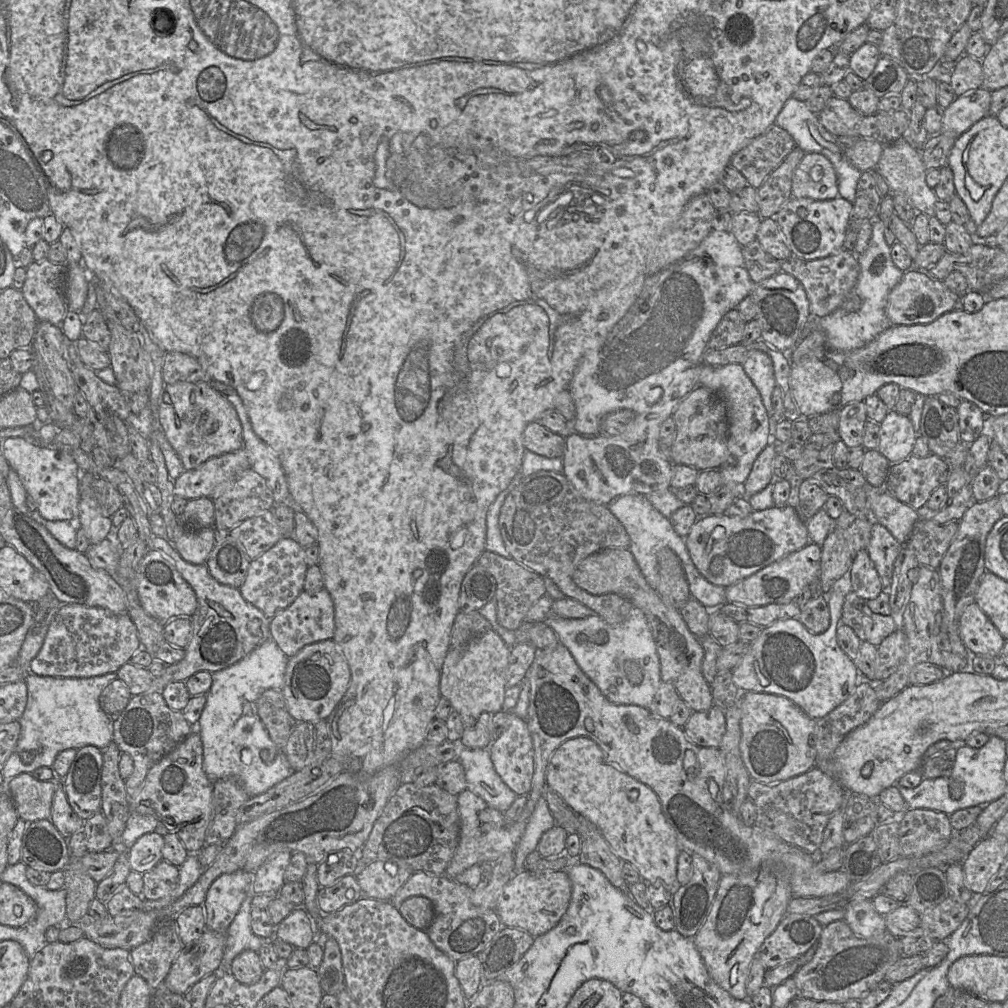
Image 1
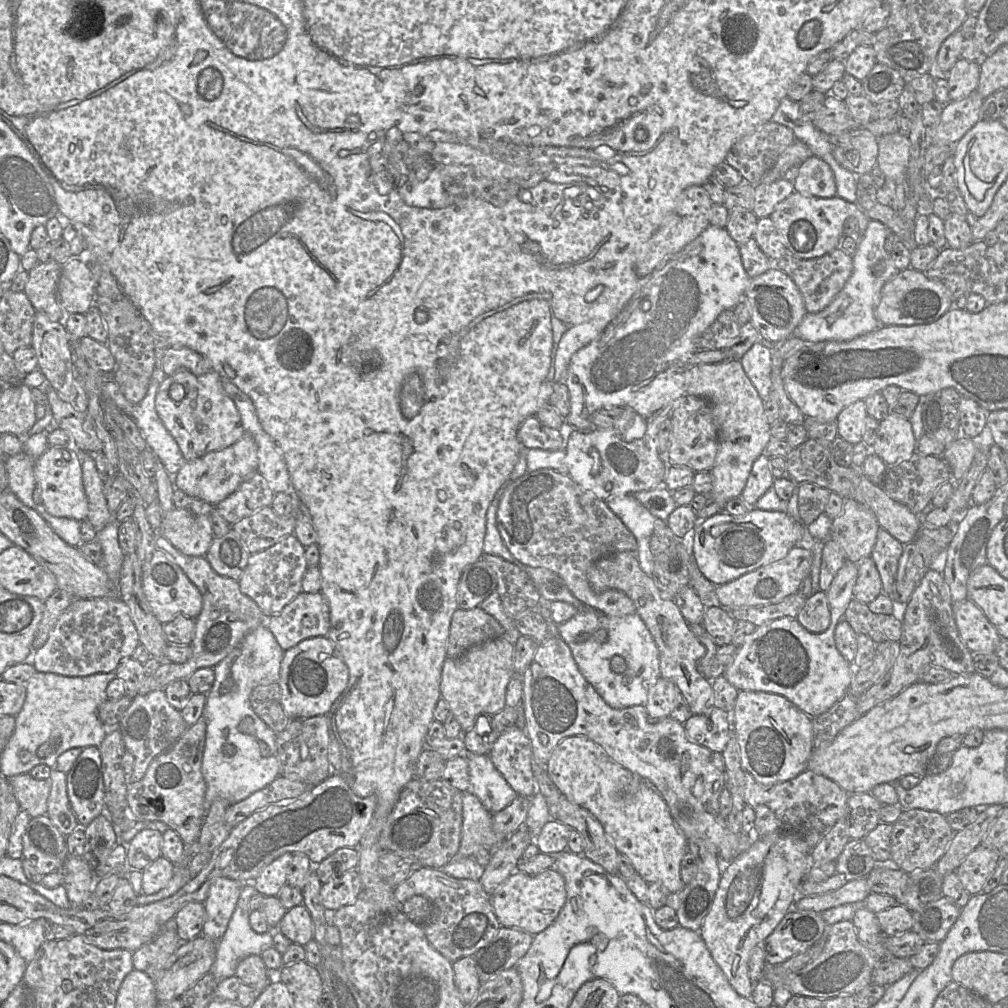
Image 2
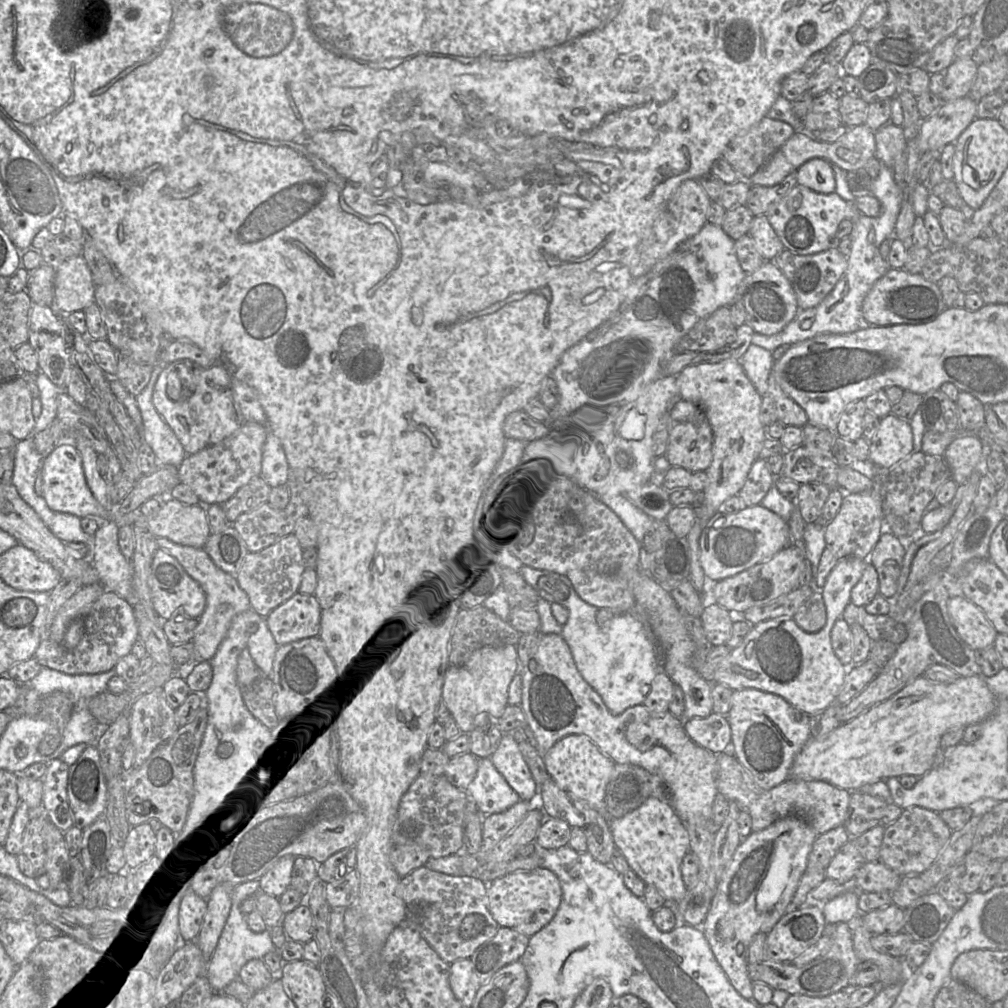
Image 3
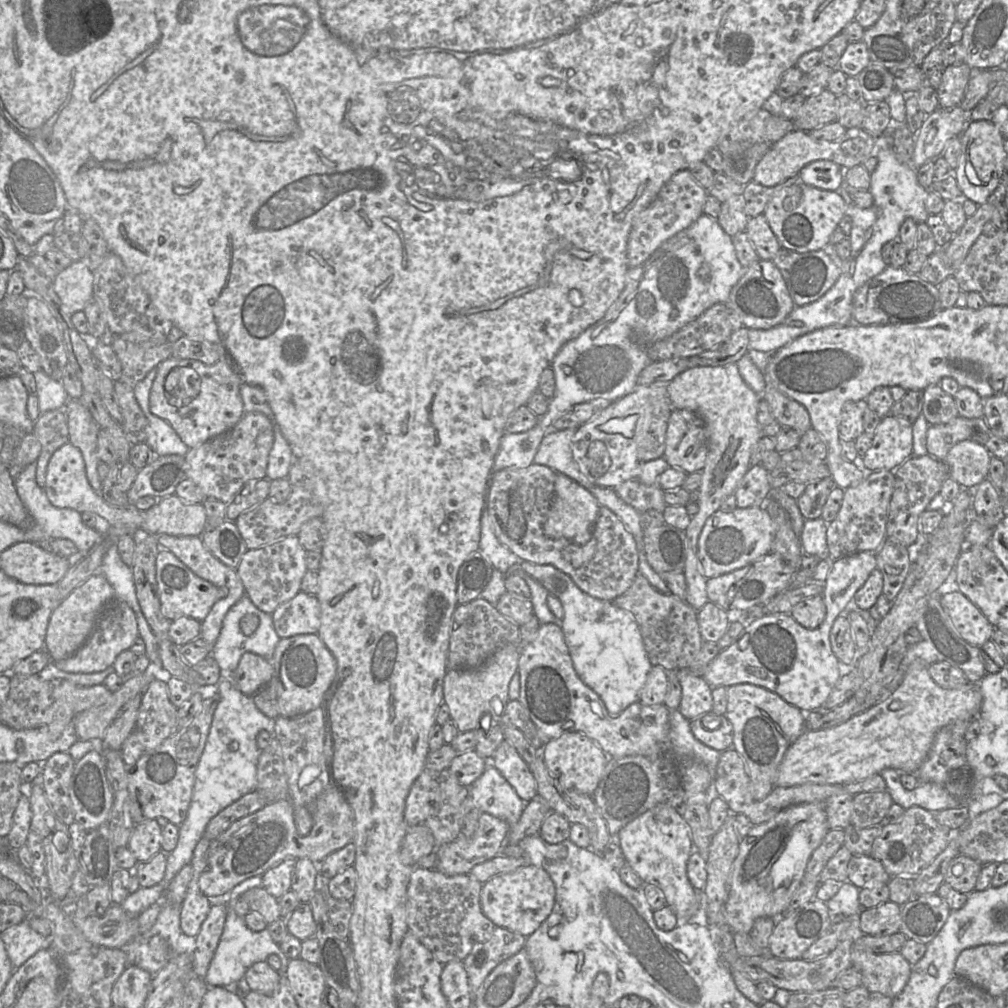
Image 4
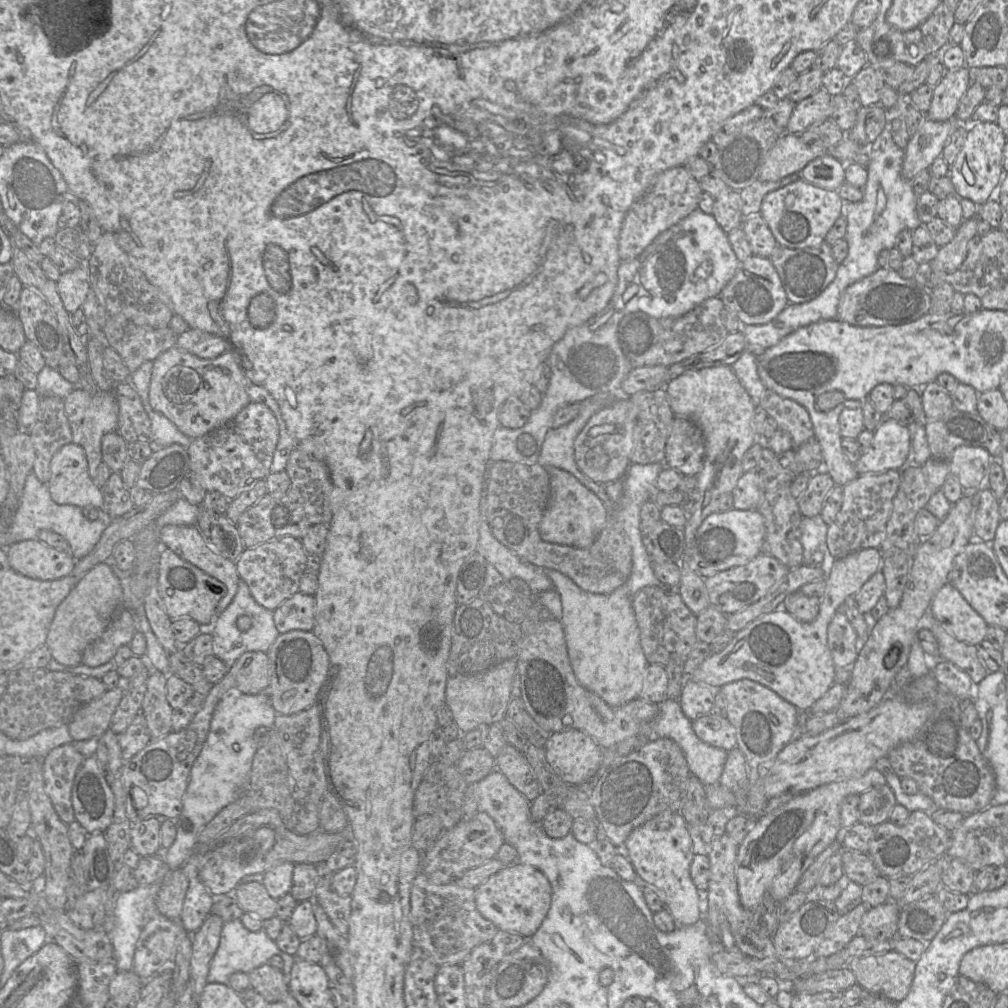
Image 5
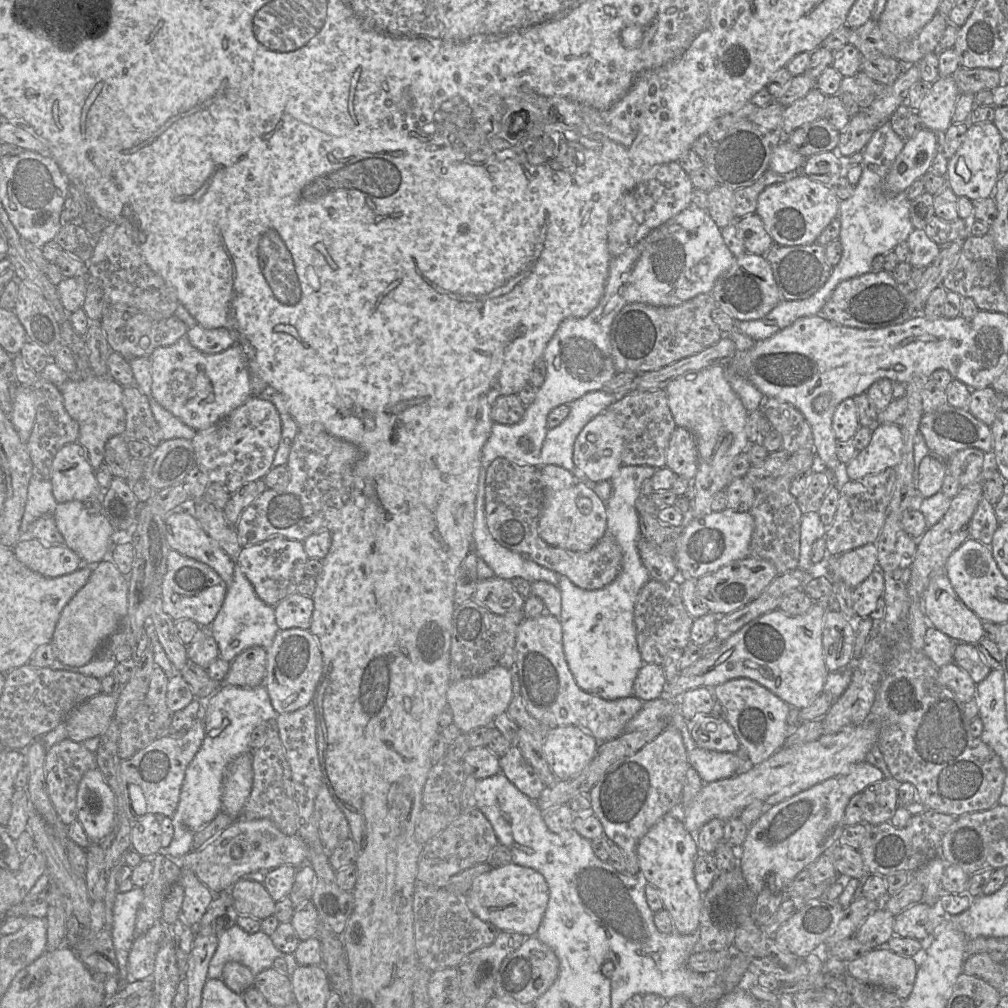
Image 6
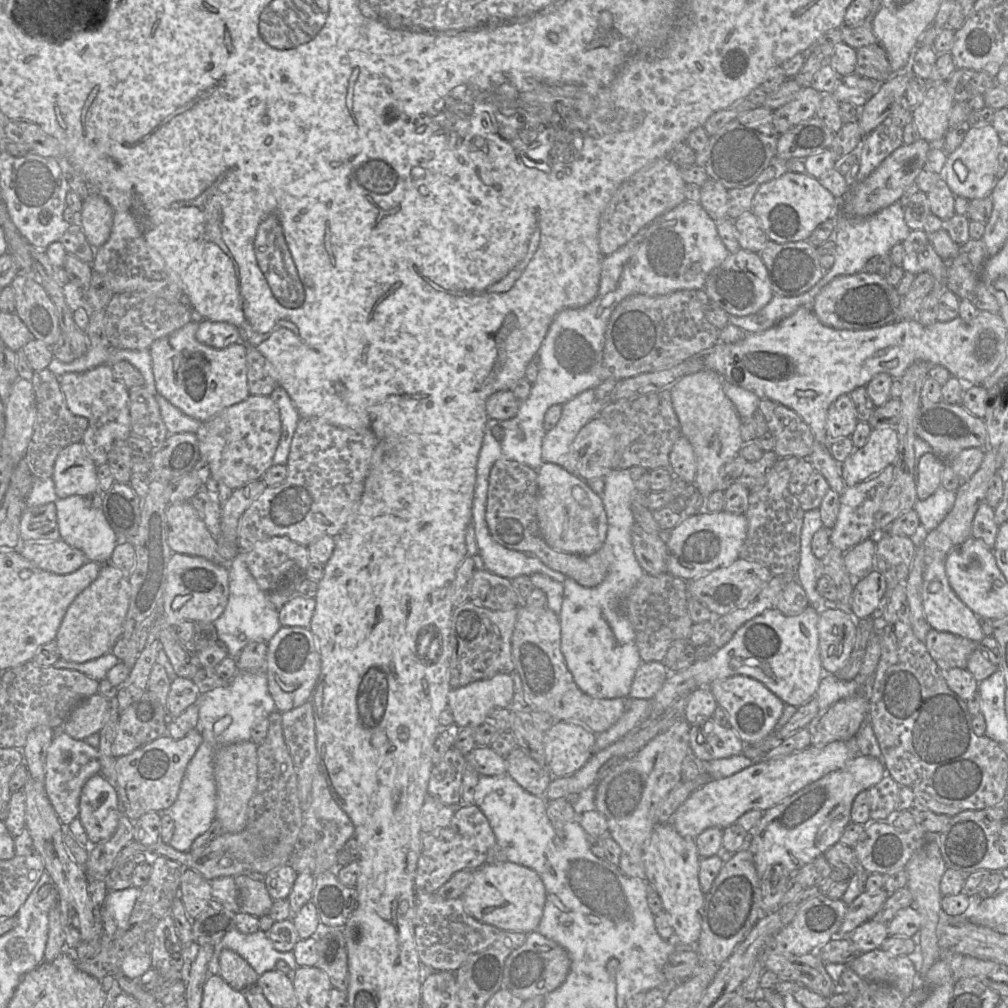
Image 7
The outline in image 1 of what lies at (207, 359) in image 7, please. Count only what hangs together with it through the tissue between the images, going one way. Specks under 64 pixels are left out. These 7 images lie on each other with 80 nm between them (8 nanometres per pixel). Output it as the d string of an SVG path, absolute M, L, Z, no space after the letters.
M209 382L165 384L160 398L159 426L185 470L193 470L212 457L243 448L237 412Z

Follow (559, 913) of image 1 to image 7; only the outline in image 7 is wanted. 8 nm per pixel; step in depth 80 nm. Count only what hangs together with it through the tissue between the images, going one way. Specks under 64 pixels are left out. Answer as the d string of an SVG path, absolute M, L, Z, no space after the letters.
M510 861L486 863L474 870L472 881L461 899L466 913L479 922L493 925L501 931L529 934L537 930L542 919L546 889L539 874L529 867Z

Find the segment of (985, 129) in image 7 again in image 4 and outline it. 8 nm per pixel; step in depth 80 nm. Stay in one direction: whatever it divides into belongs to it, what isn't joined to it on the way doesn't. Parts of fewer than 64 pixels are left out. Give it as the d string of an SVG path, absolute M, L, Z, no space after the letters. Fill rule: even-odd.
M990 120L969 121L964 131L960 135L961 152L958 157L957 167L954 175L962 195L976 203L984 204L992 192L998 186L1003 174L1006 172L1004 162L1006 152L1004 149L1005 138L997 128L995 123ZM967 165L971 165L980 180L980 185L973 185L969 182L966 174Z

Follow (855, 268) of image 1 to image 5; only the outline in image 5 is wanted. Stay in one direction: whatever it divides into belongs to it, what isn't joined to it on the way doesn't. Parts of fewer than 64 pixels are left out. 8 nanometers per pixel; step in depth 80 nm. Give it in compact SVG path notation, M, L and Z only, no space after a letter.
M825 241L818 247L791 249L778 245L769 257L775 267L789 303L808 302L820 295L834 280L839 264L833 257L832 247Z

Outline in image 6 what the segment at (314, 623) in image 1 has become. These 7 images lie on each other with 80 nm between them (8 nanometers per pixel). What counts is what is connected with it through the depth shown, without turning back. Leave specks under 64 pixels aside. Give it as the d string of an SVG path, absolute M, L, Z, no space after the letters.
M294 593L275 607L276 623L280 630L290 628L309 629L314 602L311 596Z

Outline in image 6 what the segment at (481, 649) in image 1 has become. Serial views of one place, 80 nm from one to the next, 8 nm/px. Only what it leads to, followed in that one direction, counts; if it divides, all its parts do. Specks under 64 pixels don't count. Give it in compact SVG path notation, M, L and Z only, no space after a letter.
M503 666L493 667L478 676L451 682L447 690L447 703L453 712L453 723L461 733L469 733L483 726L492 726L494 719L506 712L512 698L512 673Z

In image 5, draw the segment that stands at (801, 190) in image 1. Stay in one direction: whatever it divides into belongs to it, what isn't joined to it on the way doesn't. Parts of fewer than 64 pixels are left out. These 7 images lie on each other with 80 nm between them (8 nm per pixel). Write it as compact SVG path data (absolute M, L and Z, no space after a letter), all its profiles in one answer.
M830 155L810 161L800 171L800 178L817 187L836 191L845 181L841 162Z

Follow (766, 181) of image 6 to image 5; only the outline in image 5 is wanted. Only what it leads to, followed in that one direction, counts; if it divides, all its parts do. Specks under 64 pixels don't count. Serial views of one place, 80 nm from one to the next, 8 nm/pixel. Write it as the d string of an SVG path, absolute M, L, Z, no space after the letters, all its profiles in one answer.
M800 172L793 173L775 182L756 180L752 184L739 191L742 201L742 214L749 217L760 213L761 204L766 194L784 187L800 178Z

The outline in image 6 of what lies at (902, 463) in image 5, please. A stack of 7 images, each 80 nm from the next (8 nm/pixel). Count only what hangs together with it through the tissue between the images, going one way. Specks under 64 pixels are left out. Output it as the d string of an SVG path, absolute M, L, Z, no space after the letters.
M882 424L872 428L868 446L856 453L847 464L841 463L842 477L849 480L862 479L888 468L894 468L901 460L903 436L897 425Z

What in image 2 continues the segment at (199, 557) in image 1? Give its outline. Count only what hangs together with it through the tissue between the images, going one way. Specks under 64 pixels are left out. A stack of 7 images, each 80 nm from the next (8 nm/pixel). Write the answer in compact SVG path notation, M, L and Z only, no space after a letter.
M173 508L164 515L158 535L165 537L181 553L201 557L214 539L208 515L195 515L188 508Z

